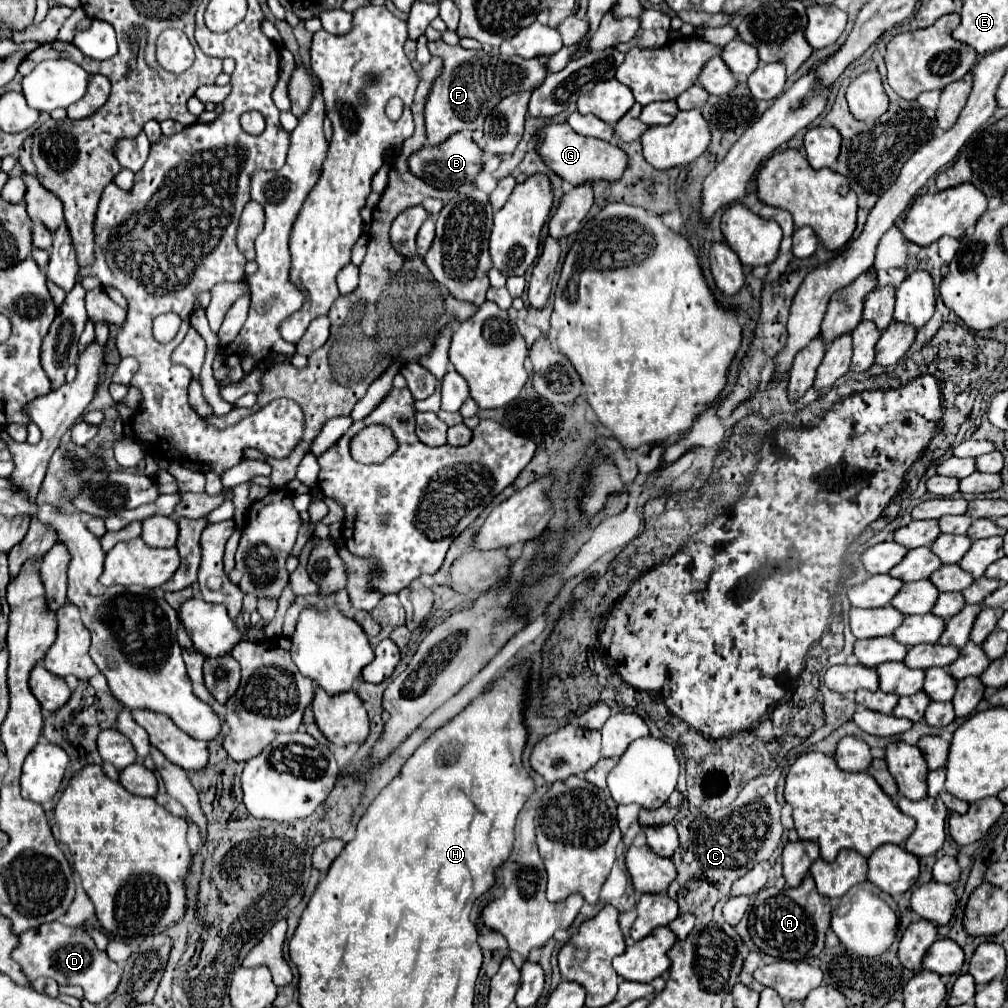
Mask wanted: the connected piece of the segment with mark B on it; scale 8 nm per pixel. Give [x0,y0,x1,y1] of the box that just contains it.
[408,133,482,189]

